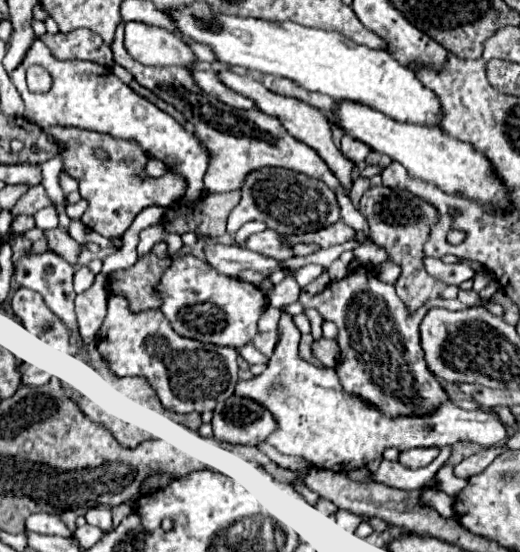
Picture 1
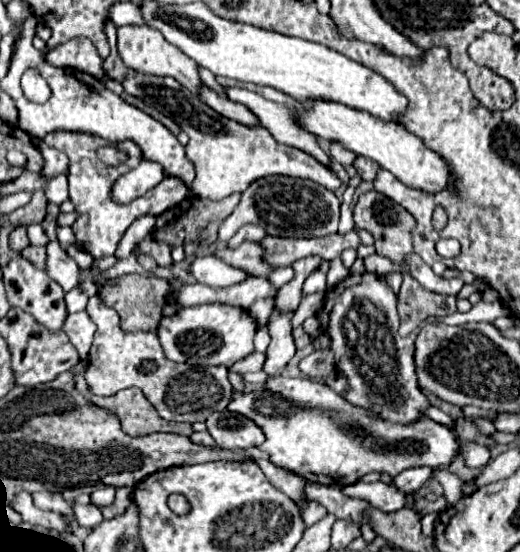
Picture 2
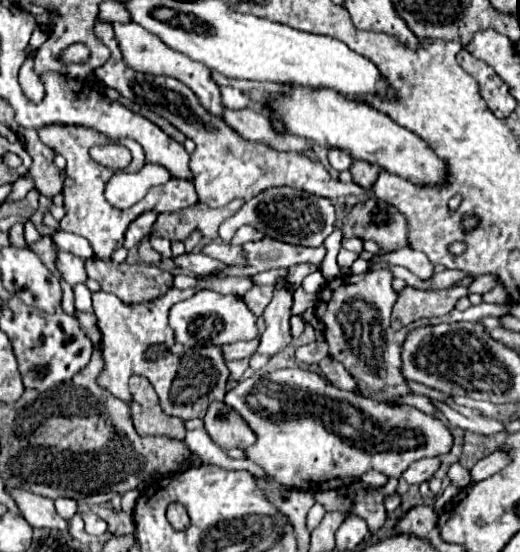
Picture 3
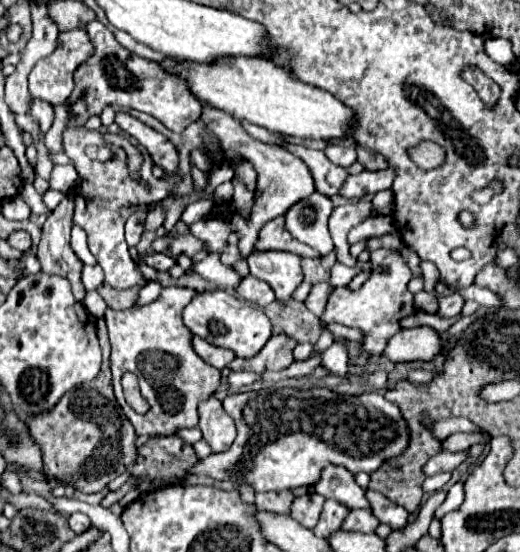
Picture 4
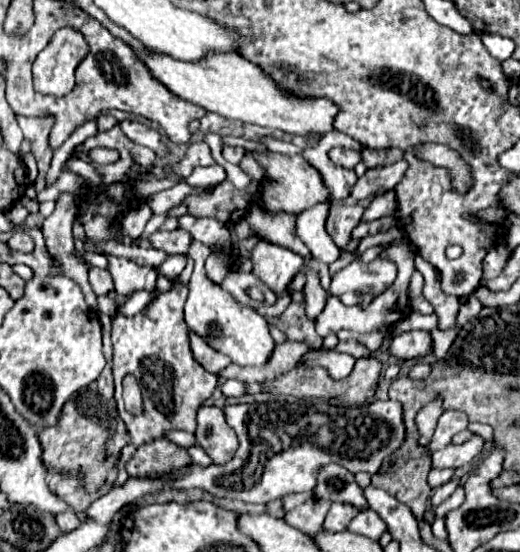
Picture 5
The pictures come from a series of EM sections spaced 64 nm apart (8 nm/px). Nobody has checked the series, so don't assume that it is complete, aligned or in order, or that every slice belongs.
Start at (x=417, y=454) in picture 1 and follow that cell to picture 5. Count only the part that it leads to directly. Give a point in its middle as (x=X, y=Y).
(x=451, y=457)

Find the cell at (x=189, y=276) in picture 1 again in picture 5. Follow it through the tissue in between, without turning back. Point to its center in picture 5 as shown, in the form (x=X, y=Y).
(x=245, y=336)

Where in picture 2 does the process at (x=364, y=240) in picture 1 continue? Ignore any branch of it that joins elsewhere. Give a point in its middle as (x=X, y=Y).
(x=379, y=265)

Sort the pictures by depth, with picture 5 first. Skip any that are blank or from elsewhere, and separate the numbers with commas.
5, 4, 3, 2, 1

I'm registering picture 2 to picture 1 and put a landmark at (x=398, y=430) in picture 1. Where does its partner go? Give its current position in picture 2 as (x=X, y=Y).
(x=389, y=447)

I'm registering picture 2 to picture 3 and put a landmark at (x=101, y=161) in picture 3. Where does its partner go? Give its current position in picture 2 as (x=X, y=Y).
(x=104, y=160)

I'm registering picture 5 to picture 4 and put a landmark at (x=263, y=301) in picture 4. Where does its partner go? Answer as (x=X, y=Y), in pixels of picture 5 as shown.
(x=263, y=305)

